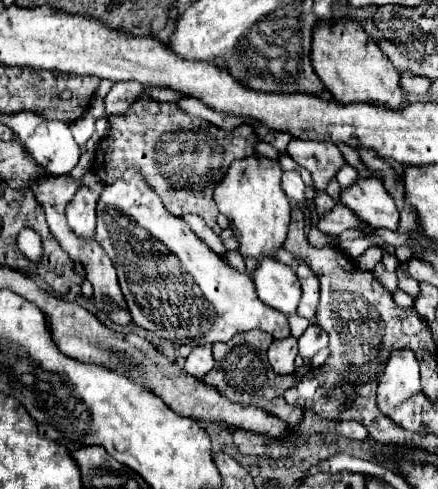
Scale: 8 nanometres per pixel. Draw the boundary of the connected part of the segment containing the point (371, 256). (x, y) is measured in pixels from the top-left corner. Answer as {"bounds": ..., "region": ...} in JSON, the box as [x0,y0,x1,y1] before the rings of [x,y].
{"bounds":[357,246,383,272],"region":[[[371,246],[371,248],[367,248],[367,250],[357,258],[357,266],[359,266],[361,270],[371,272],[371,270],[375,268],[375,264],[381,260],[381,256],[383,256],[383,250],[377,248],[377,246]]]}

